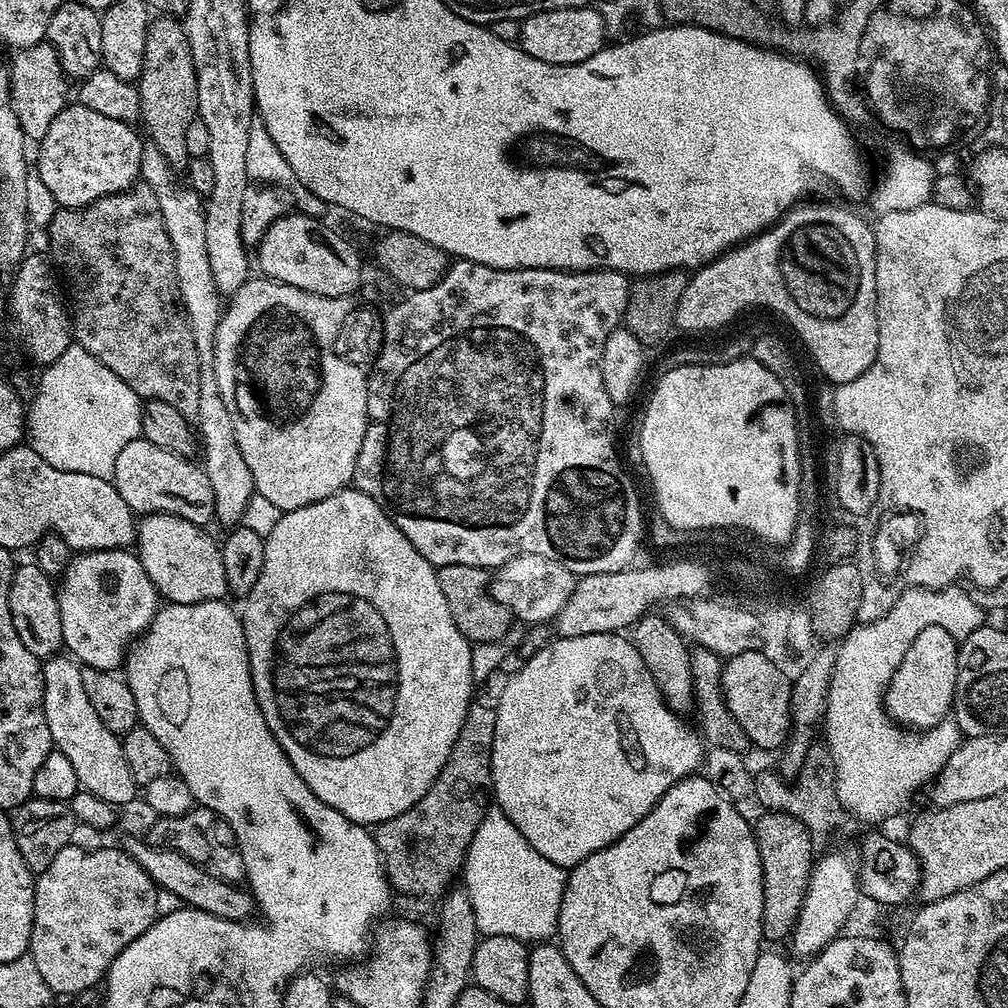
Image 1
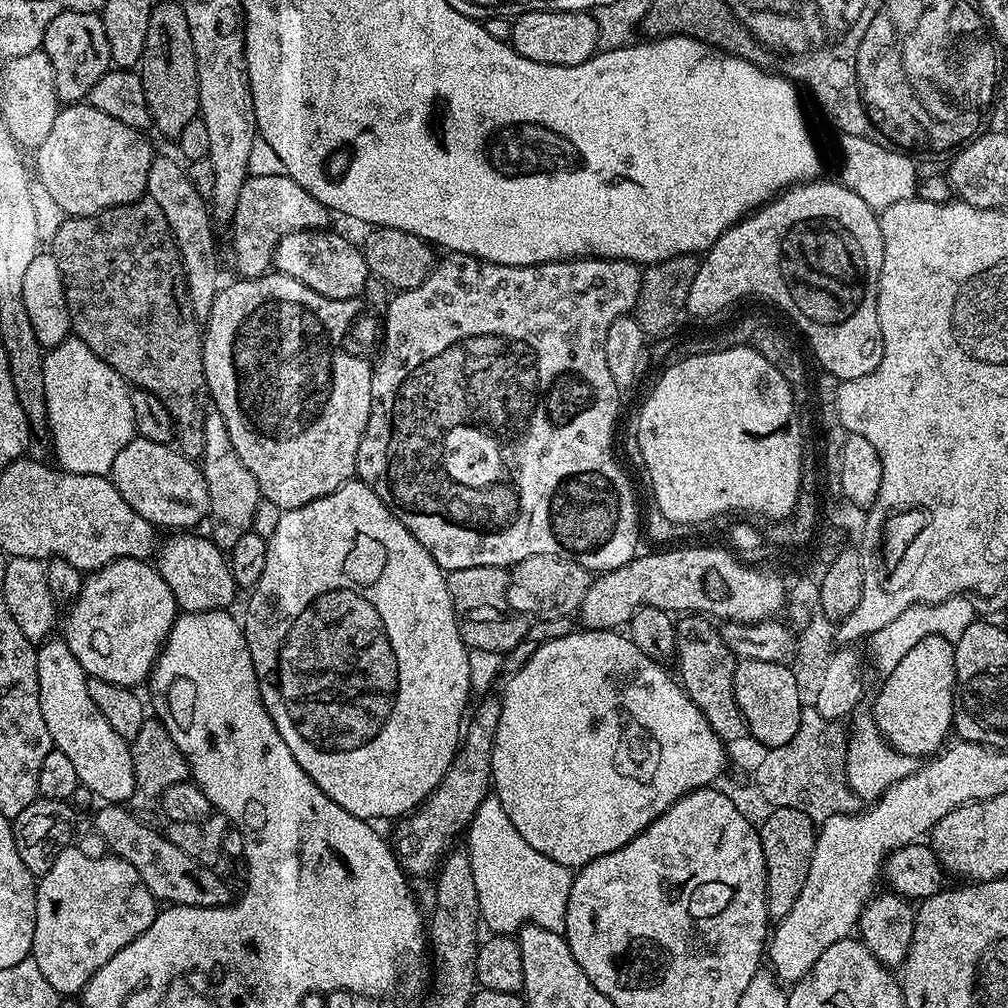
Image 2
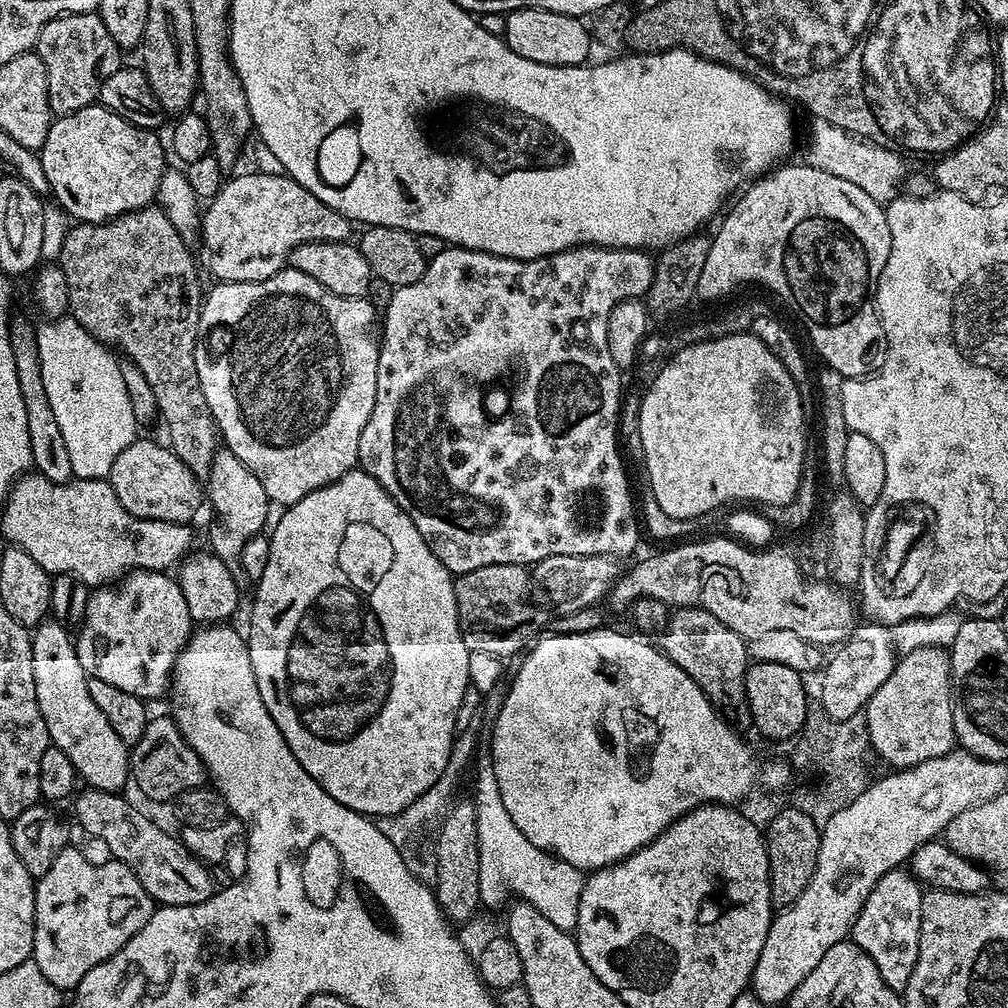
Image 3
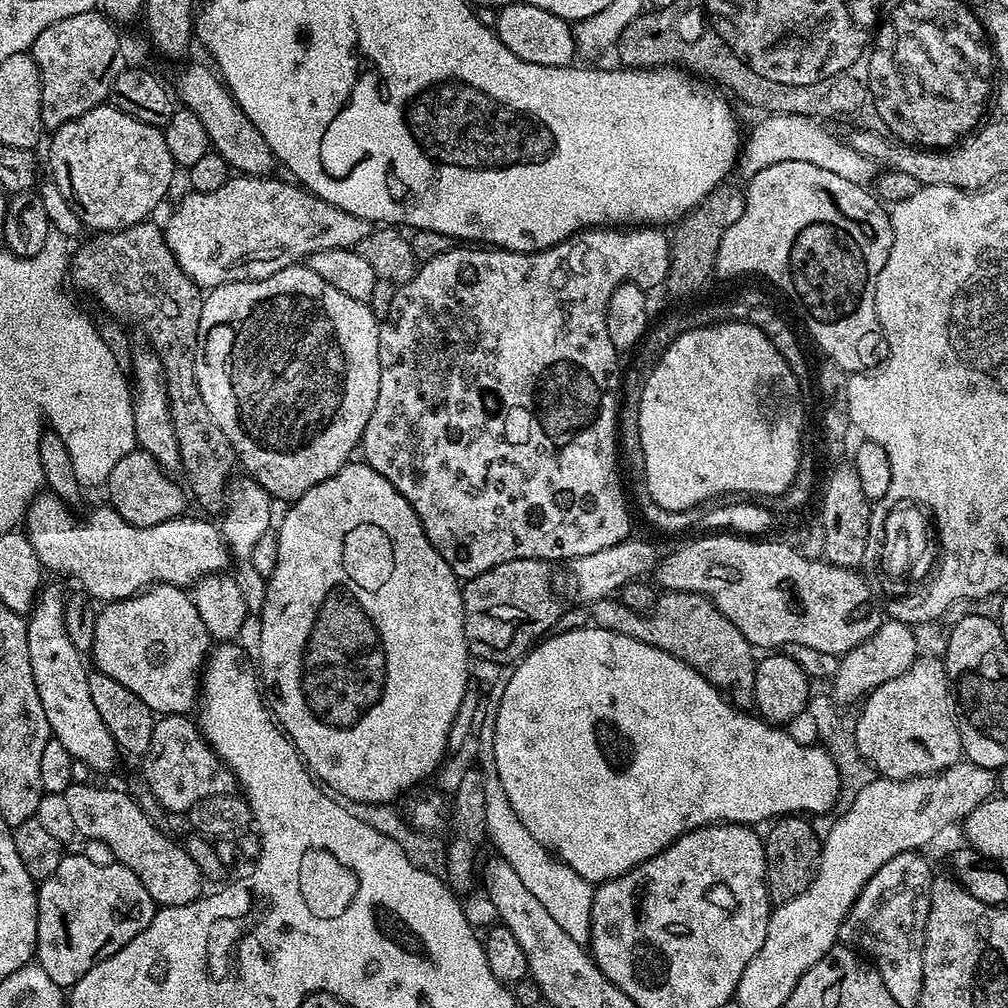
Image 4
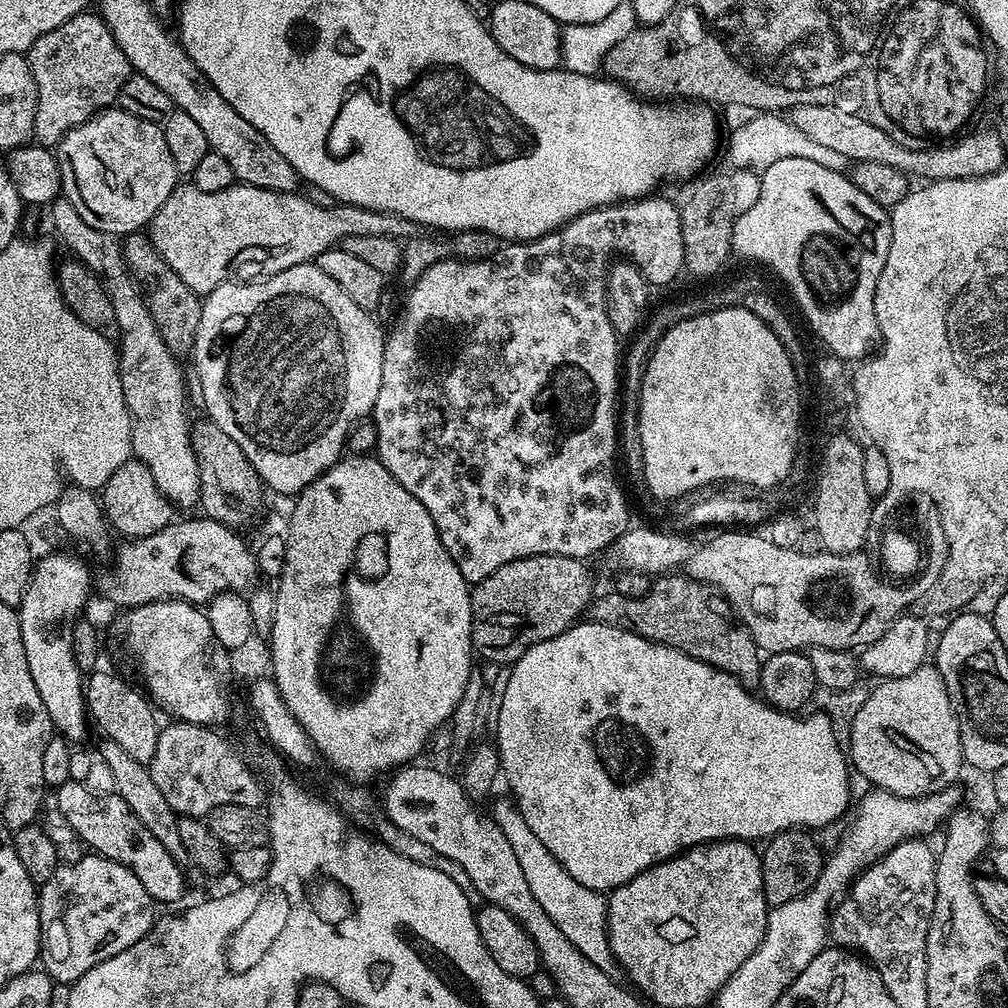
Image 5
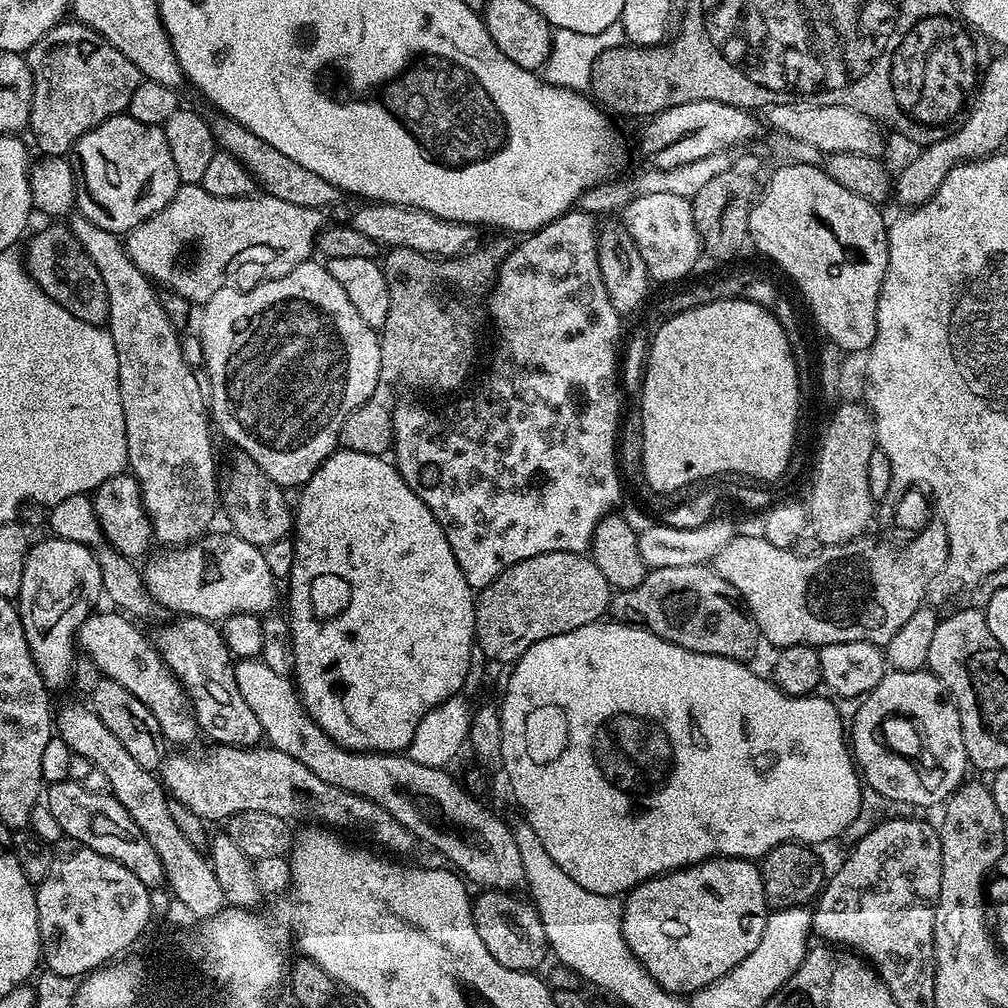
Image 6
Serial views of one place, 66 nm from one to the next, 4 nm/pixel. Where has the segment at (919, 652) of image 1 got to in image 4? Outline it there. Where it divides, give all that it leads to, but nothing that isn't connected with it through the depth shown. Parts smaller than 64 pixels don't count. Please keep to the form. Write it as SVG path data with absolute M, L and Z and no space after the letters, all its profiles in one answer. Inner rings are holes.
M921 655L905 673L882 682L867 694L864 709L854 722L856 748L865 763L872 766L883 779L909 780L915 776L933 776L961 759L960 735L956 716L952 713L952 694L948 690L948 675L943 659Z

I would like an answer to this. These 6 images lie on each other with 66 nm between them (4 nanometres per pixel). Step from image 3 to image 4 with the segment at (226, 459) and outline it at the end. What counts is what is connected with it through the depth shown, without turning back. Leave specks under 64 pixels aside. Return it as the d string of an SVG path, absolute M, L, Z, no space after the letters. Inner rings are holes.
M240 474L231 481L230 484L230 499L225 503L222 509L222 517L224 521L219 521L218 527L222 538L228 547L228 555L234 561L234 568L236 564L236 572L234 571L234 579L238 582L238 590L242 590L242 602L246 602L249 613L259 614L262 606L266 602L266 590L268 585L266 578L262 574L258 574L258 570L254 570L254 562L250 562L250 553L254 550L254 546L262 539L262 534L273 531L270 526L270 502L272 497L269 496L268 491L247 474Z

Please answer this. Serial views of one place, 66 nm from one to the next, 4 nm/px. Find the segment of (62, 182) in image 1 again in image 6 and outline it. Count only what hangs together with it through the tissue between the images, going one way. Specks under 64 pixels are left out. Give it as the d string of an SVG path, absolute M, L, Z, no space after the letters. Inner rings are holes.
M127 114L111 116L106 122L94 126L94 130L82 134L74 149L74 164L78 169L76 208L79 215L94 222L94 226L102 226L102 230L117 234L127 234L146 222L146 218L158 214L158 210L162 210L162 206L166 206L170 198L174 198L181 186L178 170L174 170L170 146L166 146L163 127L159 124L138 122L138 118Z

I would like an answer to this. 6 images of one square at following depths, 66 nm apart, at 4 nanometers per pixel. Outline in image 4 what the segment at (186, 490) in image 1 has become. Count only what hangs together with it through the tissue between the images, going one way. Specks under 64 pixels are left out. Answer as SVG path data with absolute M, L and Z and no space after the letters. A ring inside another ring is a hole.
M139 450L126 454L126 458L122 458L122 462L118 462L118 466L114 466L114 470L110 470L110 478L106 482L107 503L118 514L122 514L122 518L126 518L126 522L130 522L134 526L158 526L158 522L177 519L185 515L187 508L184 507L190 504L190 500L185 489L183 492L168 476L171 475L150 454Z

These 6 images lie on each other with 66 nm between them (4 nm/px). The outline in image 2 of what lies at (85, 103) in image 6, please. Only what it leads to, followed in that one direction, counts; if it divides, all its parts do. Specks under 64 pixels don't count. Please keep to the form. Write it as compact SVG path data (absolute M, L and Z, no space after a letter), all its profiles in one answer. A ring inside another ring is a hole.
M63 12L55 16L44 31L42 50L50 58L50 66L54 66L54 86L65 105L87 101L98 78L113 67L104 17L96 12Z

